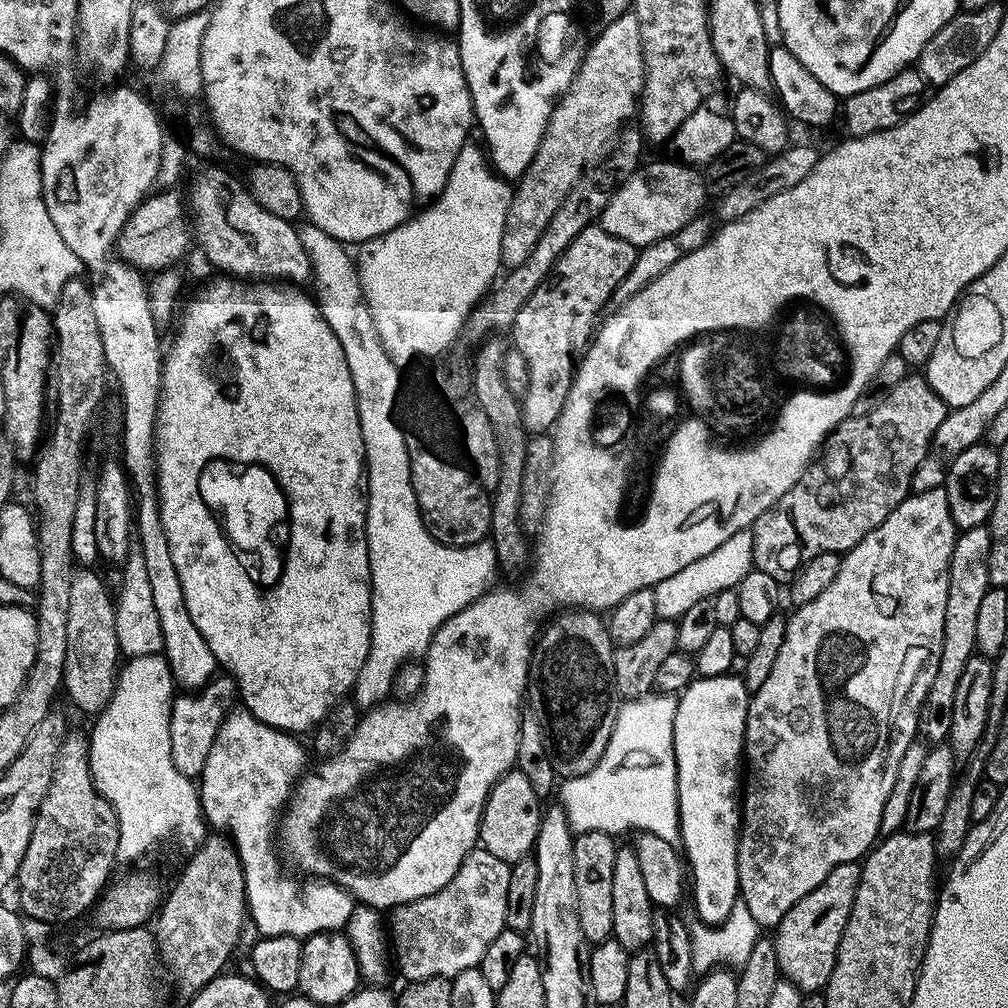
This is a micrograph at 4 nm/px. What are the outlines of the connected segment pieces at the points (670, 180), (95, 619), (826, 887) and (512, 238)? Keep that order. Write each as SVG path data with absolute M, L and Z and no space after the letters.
M656 160L653 164L644 162L635 172L625 175L620 187L608 197L598 221L600 226L639 250L650 242L658 242L658 238L682 230L686 222L701 215L703 208L700 207L710 193L705 173L699 167L675 163L668 160Z
M84 568L76 570L73 581L70 582L70 610L69 621L66 624L66 637L69 646L66 649L63 691L84 712L99 714L112 701L112 694L116 690L118 673L122 667L122 653L119 648L118 634L115 632L116 606L114 596L108 593L108 588L91 572Z
M859 863L834 866L834 870L830 870L830 874L826 874L826 878L814 886L810 894L806 894L806 898L786 910L782 922L776 925L771 939L778 954L780 975L800 989L801 993L819 993L828 985L838 946L842 942L842 930L846 930L859 885Z
M627 12L618 18L607 21L600 36L592 46L585 51L581 59L580 69L571 88L565 92L559 103L552 110L548 120L547 130L532 157L531 163L519 177L519 186L515 187L508 207L506 226L503 228L502 250L500 251L501 265L505 269L517 268L526 262L530 251L538 244L538 239L558 212L566 196L573 186L580 182L584 168L597 167L611 155L617 143L620 131L640 106L641 94L646 80L643 46L640 38L640 28L635 13Z

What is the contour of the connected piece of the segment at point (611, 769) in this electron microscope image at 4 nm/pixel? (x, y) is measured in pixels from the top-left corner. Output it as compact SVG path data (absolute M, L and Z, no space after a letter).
M672 694L657 697L657 700L644 702L649 704L641 703L637 712L617 715L614 734L598 766L581 776L567 777L559 785L558 804L568 815L573 833L579 834L593 827L592 808L620 808L621 814L632 820L637 830L664 838L673 845L680 840L676 755L672 749L672 720L676 716L677 697Z

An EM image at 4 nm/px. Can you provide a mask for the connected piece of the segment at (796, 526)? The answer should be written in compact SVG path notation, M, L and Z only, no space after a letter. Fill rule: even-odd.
M910 374L902 378L898 386L883 393L868 416L843 420L832 429L798 482L794 482L794 486L786 490L786 494L782 494L782 498L766 509L752 525L752 563L755 571L788 582L803 564L810 562L810 558L827 552L843 554L858 546L858 542L862 542L870 530L882 526L882 522L886 522L886 518L890 518L893 510L912 492L912 475L926 458L934 434L948 417L949 411L948 405L938 398L938 394L934 394L923 375Z

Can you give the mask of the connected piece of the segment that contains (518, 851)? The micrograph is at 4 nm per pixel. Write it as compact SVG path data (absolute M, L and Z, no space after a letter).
M519 770L510 771L488 791L480 819L479 843L490 854L494 854L494 858L502 858L512 865L515 860L521 860L535 849L541 815L541 797L534 794L534 786L530 786L526 774Z

